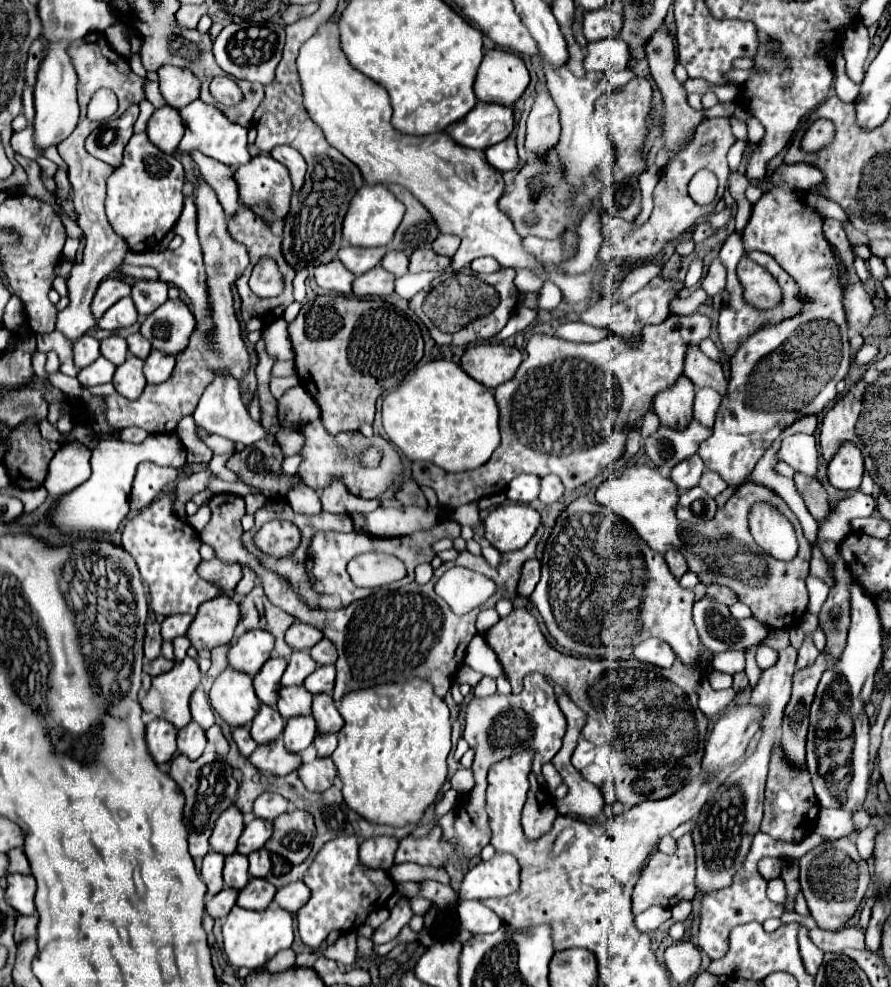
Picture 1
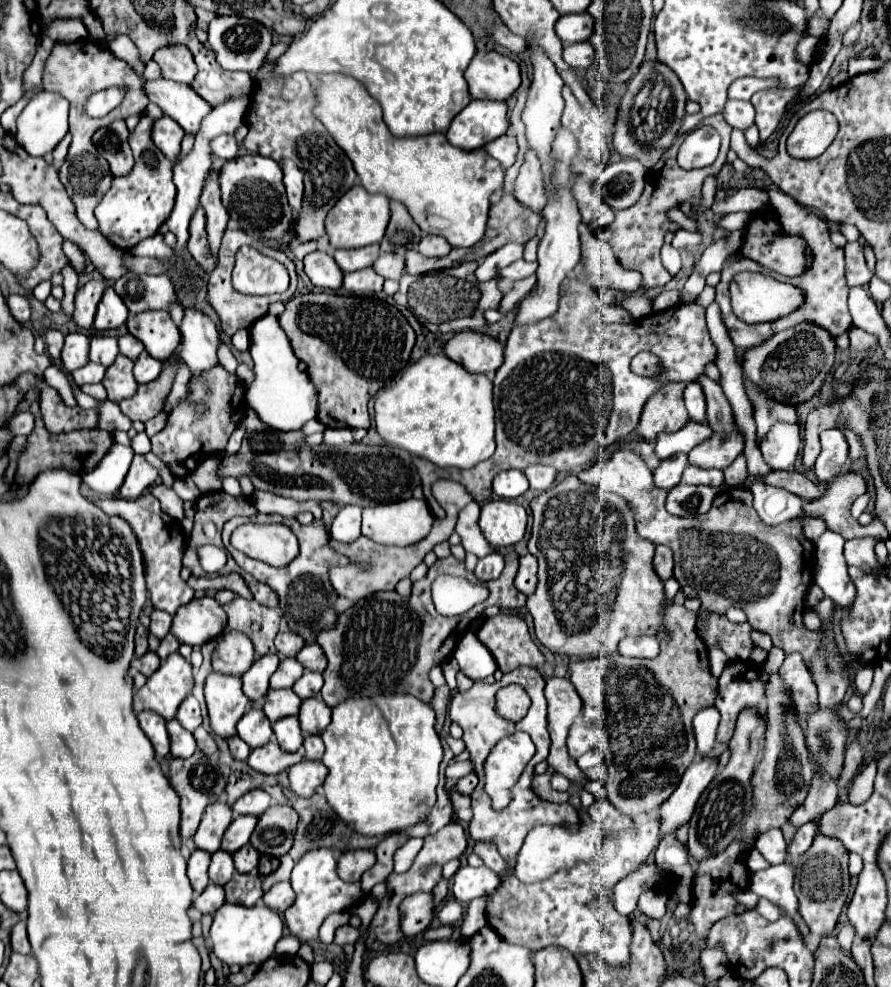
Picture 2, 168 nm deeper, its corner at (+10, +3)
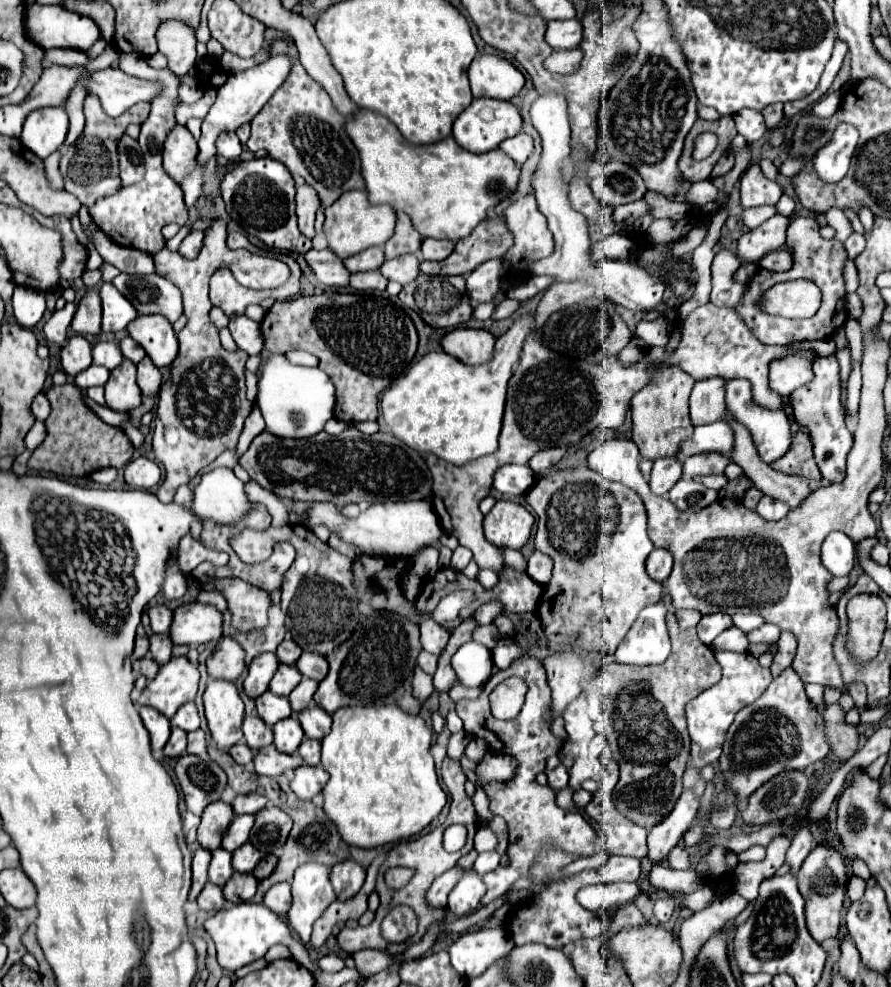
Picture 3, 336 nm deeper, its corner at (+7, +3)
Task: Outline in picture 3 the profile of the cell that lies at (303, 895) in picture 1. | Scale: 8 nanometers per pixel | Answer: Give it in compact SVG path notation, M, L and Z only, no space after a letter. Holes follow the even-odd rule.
M277 883L267 893L263 903L277 915L285 915L291 907L291 885L289 883Z

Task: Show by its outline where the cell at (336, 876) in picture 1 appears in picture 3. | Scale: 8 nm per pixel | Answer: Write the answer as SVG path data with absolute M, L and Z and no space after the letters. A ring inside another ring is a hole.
M309 861L295 871L293 879L293 905L287 913L289 927L299 935L303 943L309 943L313 923L321 913L337 901L331 885L331 869L323 863Z

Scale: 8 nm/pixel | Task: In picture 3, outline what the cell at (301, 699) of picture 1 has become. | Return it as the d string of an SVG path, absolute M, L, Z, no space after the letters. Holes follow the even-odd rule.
M263 693L263 697L257 697L257 711L259 711L259 717L269 725L273 727L277 721L281 719L287 719L293 715L293 709L291 709L291 703L287 697L281 697L281 695L275 695L275 693Z

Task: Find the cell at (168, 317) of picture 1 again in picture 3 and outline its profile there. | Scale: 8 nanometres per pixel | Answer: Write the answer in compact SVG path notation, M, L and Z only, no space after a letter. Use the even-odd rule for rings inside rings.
M137 315L127 331L147 351L157 367L167 367L177 357L177 333L165 317Z

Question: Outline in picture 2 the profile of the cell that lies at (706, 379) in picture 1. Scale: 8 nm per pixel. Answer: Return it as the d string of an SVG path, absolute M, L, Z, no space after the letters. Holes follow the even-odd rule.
M702 375L698 379L706 393L706 405L708 405L708 425L716 433L730 433L734 431L734 413L730 409L730 403L726 401L726 395L722 393L722 387Z

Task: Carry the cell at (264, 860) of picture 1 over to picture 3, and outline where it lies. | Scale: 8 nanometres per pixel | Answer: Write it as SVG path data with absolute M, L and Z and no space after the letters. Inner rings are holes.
M245 843L241 849L233 851L233 869L239 873L251 873L259 863L259 859L261 853L251 843Z

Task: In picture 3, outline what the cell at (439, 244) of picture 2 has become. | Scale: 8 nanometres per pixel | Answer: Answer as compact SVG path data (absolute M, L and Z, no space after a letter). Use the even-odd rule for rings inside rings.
M423 239L421 253L427 261L441 261L447 259L455 249L455 243L449 239Z

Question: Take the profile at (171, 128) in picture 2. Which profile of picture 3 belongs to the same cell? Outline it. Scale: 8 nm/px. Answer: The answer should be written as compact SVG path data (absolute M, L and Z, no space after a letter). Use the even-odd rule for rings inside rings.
M185 125L173 127L163 145L163 167L177 183L185 179L185 173L193 169L197 155L197 141Z

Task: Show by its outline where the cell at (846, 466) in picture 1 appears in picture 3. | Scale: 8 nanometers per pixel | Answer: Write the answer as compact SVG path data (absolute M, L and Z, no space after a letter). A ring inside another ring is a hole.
M835 355L817 357L813 365L815 379L801 389L797 389L789 399L793 403L793 417L799 427L807 427L813 441L813 453L821 475L829 483L837 483L845 477L845 457L853 447L853 435L845 425L845 413L841 407L841 383L839 383L839 363Z

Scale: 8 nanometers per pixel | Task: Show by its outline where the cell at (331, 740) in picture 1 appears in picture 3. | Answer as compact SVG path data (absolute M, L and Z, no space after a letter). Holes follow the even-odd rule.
M303 739L301 747L299 747L299 753L305 759L305 763L319 765L319 761L321 761L321 741L317 741L317 739Z

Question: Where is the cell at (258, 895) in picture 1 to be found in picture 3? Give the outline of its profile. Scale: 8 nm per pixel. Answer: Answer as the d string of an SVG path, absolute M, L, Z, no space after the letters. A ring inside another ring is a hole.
M233 873L233 877L223 887L223 895L229 903L245 903L251 901L257 891L257 877L253 873Z

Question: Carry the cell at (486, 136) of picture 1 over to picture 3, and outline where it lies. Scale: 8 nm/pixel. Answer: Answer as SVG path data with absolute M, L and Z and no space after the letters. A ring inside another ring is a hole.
M473 99L473 103L453 123L453 137L467 151L487 153L501 141L517 135L521 131L521 123L521 115L513 103L499 99Z

